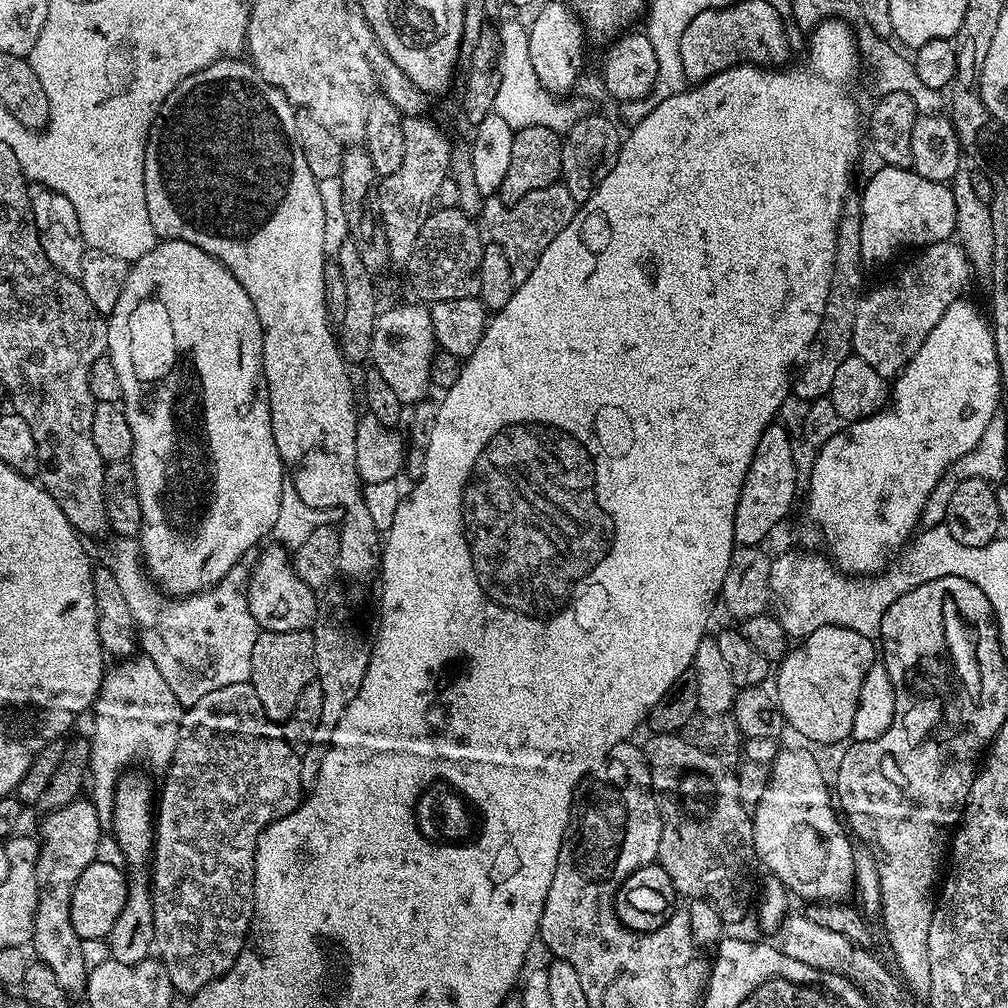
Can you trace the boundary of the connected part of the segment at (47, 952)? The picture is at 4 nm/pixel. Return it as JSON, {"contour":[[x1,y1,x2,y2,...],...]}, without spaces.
{"contour":[[77,798,64,808,47,813,40,824,38,843,40,853,36,859,36,885,38,900,34,910,34,930,30,941,31,951,36,951,35,959,50,966,58,986,69,997,83,993,88,986,89,967,82,958,82,946,74,926,70,926,70,894,74,894,74,882,96,860,98,842,102,835,98,814,91,802]]}

